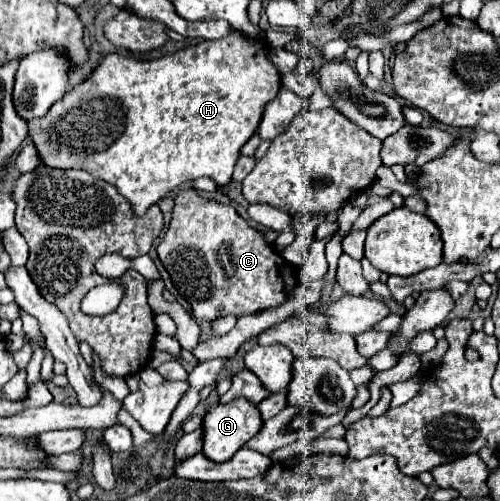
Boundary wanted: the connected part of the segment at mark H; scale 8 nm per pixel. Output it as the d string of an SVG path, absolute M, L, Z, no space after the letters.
M232 28L226 38L202 40L184 50L154 60L136 60L122 54L108 54L94 74L66 92L44 118L28 122L30 138L40 158L50 168L80 168L114 184L126 196L136 214L144 214L160 198L184 182L200 176L212 178L218 186L232 180L240 148L256 134L264 106L280 90L280 74L268 60L270 46L262 38L248 38Z

